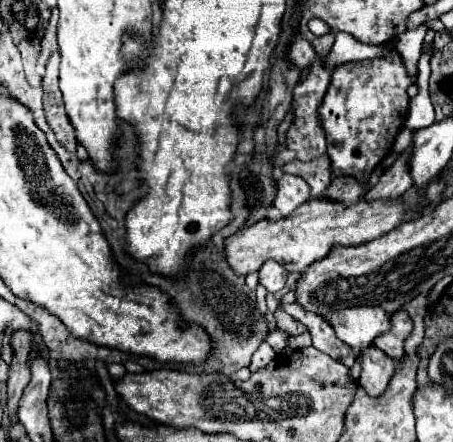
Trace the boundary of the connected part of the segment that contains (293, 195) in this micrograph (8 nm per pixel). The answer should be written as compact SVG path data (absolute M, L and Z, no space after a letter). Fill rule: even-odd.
M283 174L277 180L277 196L273 200L273 206L285 218L295 208L299 208L305 200L309 200L309 196L311 196L311 188L303 178L293 174Z

